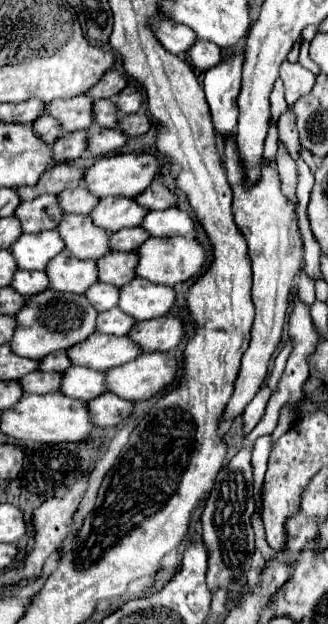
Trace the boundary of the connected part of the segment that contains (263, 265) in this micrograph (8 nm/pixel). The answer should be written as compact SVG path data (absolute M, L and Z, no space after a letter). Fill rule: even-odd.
M233 140L225 142L225 160L223 166L227 170L229 184L233 188L233 214L241 234L247 240L251 268L253 268L253 288L251 298L255 304L255 320L251 328L251 344L241 360L241 370L235 380L235 390L227 408L223 412L223 420L233 420L243 414L245 406L253 400L255 392L265 382L265 374L269 368L269 360L281 342L281 332L287 314L287 296L295 284L295 276L303 264L303 246L297 230L295 208L281 194L279 174L271 164L263 164L263 176L253 188L243 188L243 170L237 154L237 146Z

